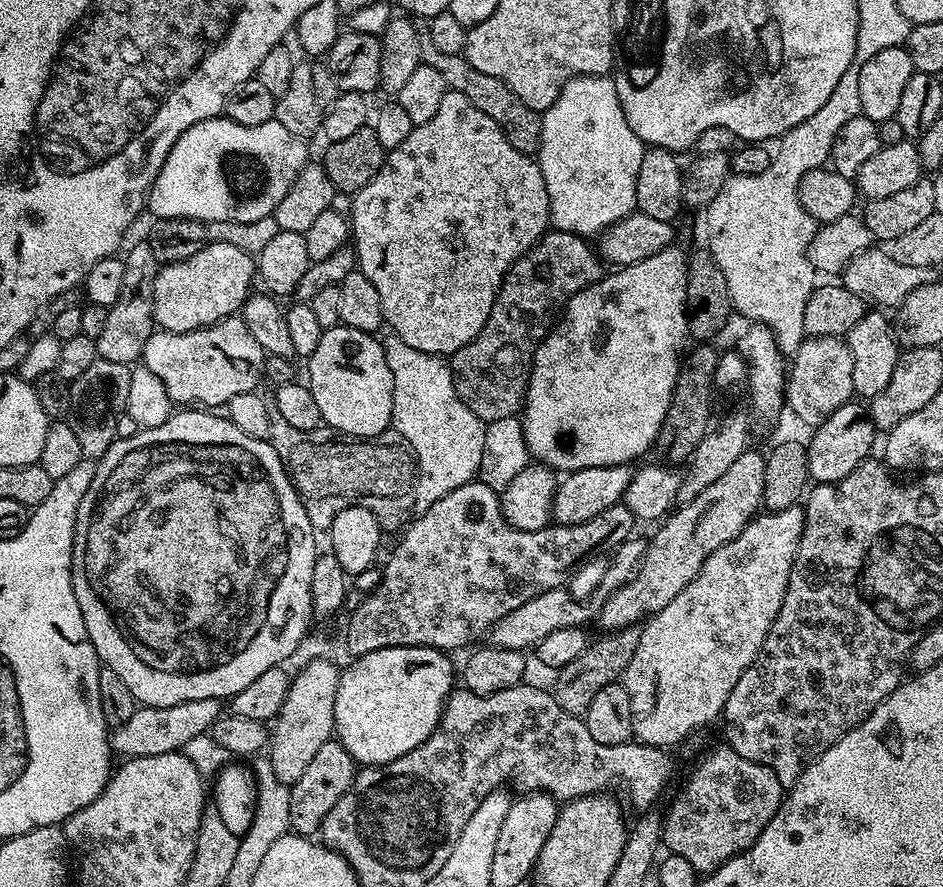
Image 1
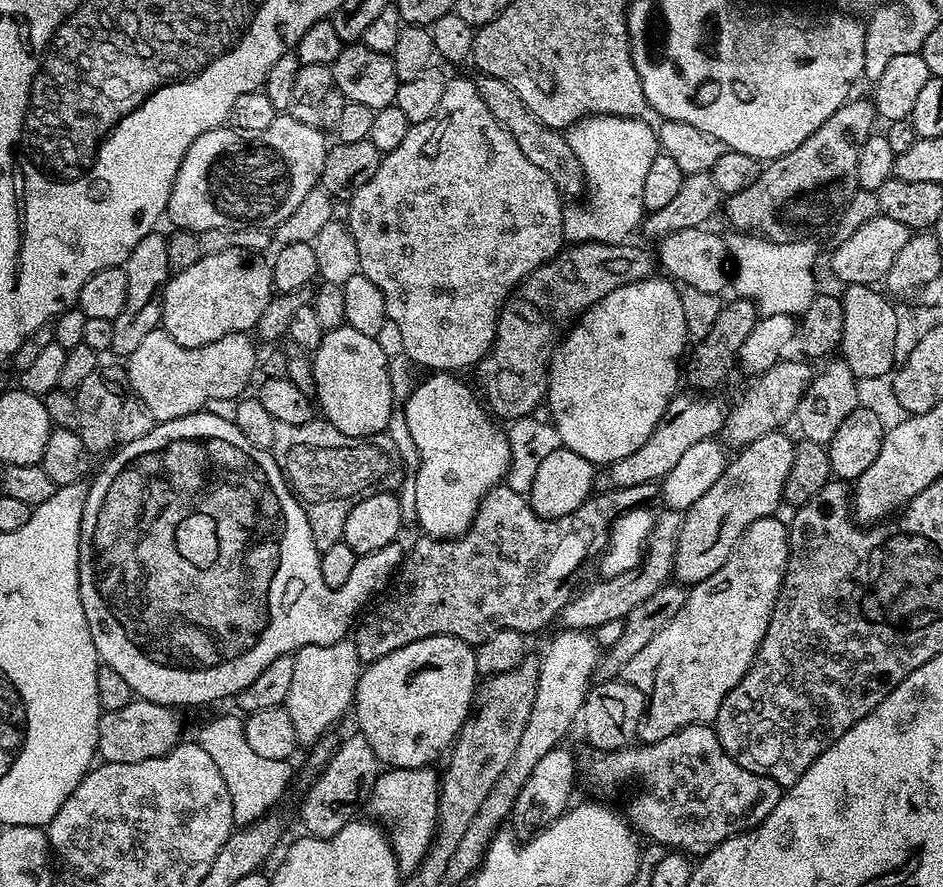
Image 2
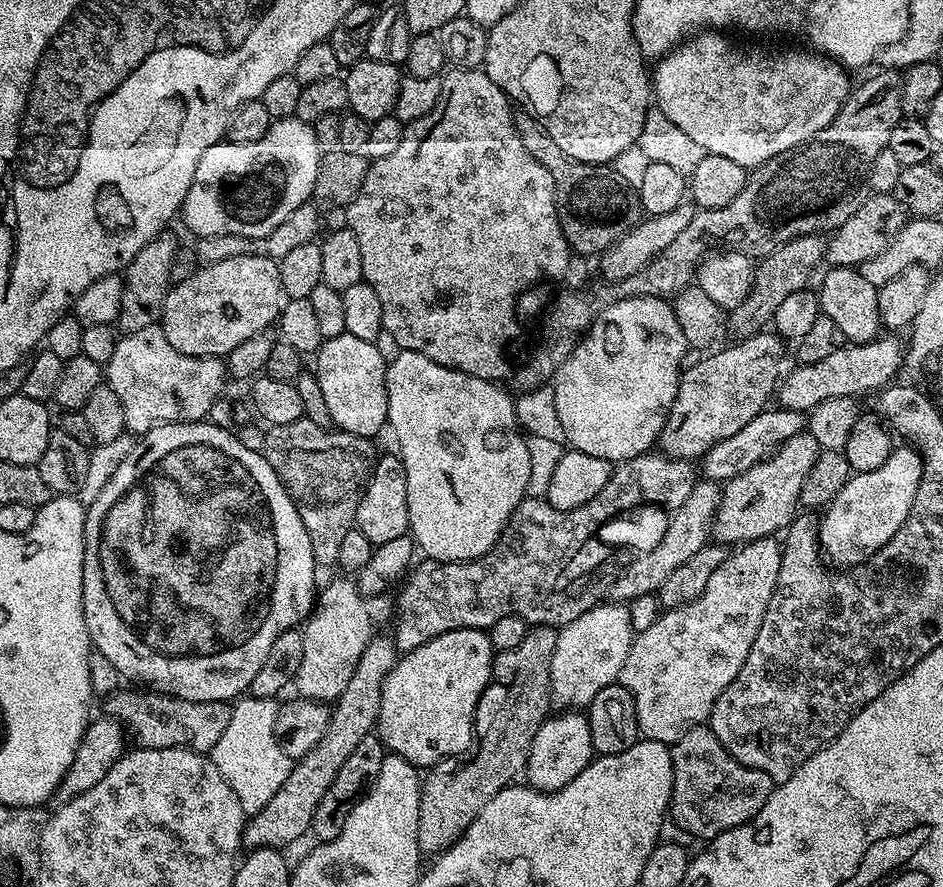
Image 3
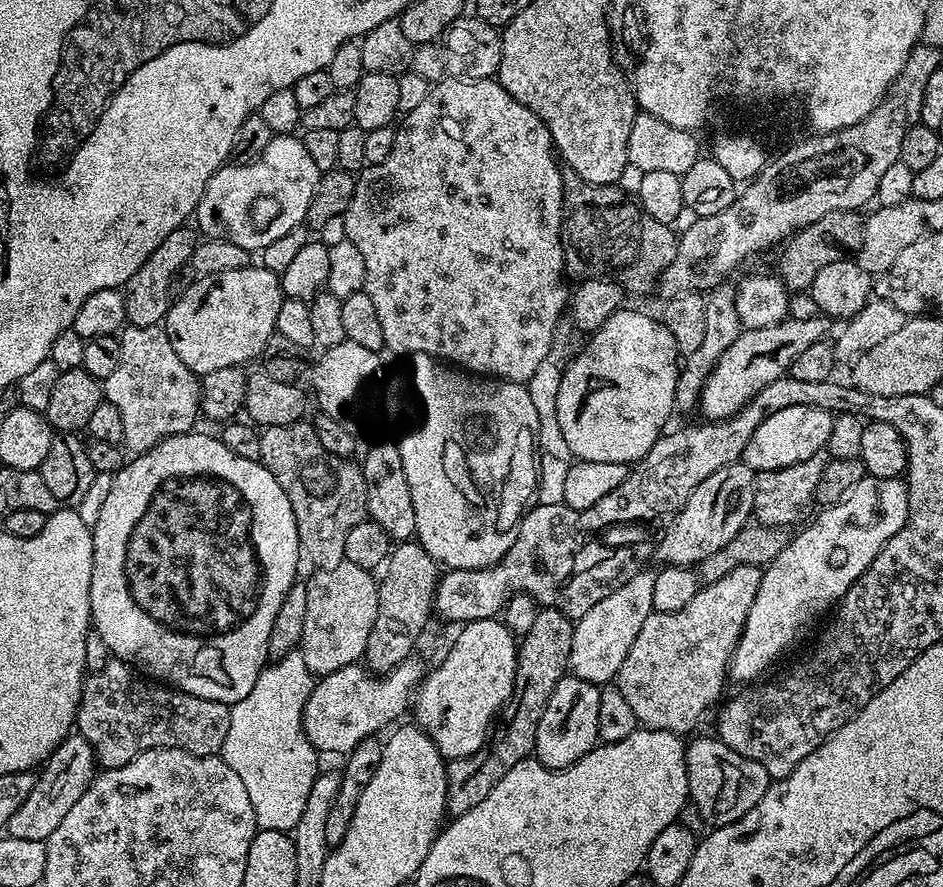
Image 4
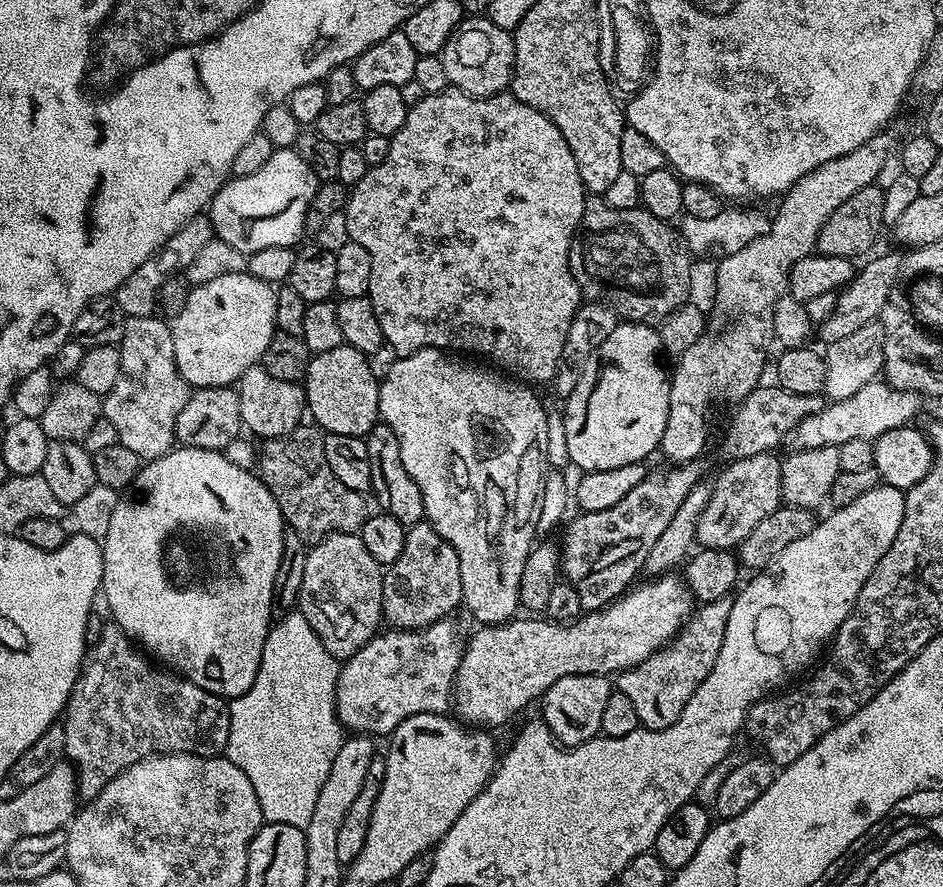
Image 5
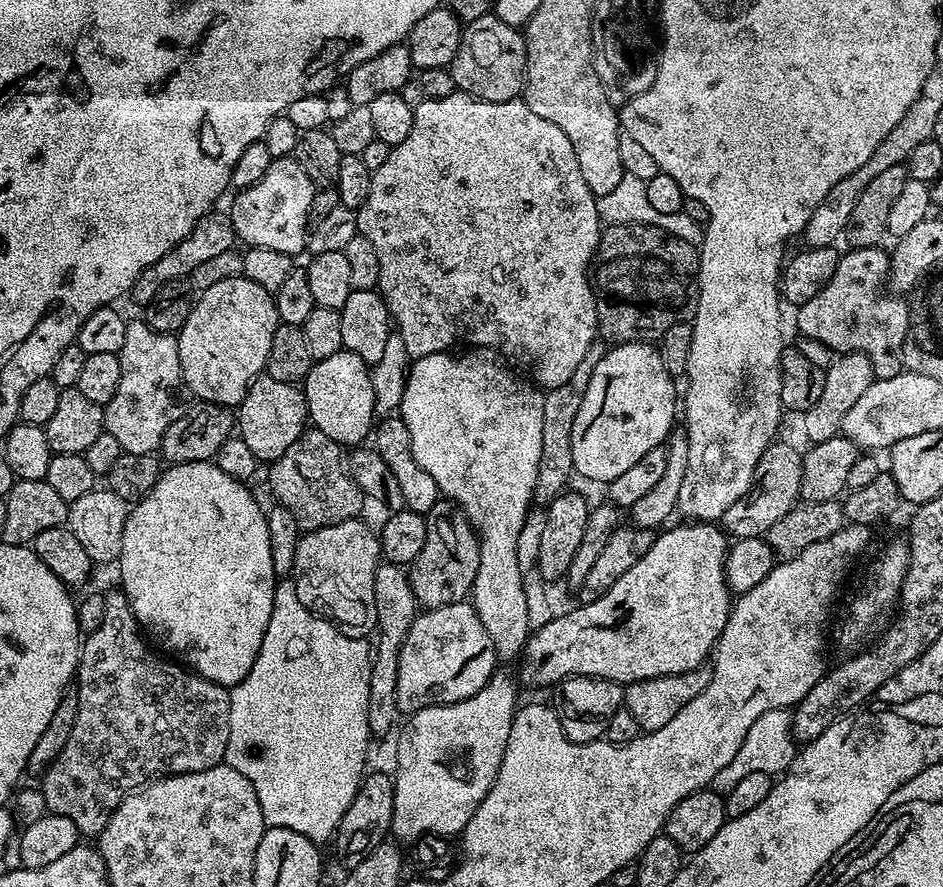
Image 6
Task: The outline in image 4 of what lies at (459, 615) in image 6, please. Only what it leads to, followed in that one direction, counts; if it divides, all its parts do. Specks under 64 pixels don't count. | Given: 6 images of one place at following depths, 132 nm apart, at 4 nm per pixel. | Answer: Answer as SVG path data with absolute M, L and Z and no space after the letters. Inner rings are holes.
M417 658L402 661L394 670L380 675L368 671L359 663L342 666L330 674L319 677L313 683L310 698L304 703L302 726L306 738L317 752L341 752L347 754L358 742L375 737L391 720L409 711L414 693L426 675L426 667Z

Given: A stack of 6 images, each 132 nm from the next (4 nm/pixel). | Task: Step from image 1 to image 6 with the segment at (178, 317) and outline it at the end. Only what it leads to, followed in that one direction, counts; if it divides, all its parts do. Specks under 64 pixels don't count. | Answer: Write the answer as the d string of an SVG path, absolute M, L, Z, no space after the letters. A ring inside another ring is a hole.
M244 275L226 278L226 282L203 289L194 310L190 310L190 318L186 318L186 326L182 326L176 336L182 378L193 397L205 404L220 404L224 408L239 406L257 376L267 369L270 342L274 342L274 330L279 323L280 315L276 312L273 293L262 290L258 282L250 282Z

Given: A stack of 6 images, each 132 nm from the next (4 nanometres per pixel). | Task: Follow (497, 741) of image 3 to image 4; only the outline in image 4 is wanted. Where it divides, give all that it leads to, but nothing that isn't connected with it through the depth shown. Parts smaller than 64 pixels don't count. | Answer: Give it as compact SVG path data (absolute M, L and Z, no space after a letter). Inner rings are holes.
M541 608L534 627L519 641L512 697L501 708L484 747L465 760L447 761L446 812L449 817L461 816L466 814L466 810L478 806L478 802L498 786L502 774L535 753L538 718L542 718L542 710L546 702L550 702L554 686L569 671L568 659L570 646L574 646L575 629L573 617L553 608Z

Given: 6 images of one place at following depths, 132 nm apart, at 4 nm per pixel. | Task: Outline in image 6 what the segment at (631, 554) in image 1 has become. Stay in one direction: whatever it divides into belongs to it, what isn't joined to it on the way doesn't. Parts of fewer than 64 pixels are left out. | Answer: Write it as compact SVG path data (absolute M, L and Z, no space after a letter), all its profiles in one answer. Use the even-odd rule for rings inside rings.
M774 442L762 454L758 466L752 475L752 484L726 510L722 518L722 527L729 537L741 540L742 538L754 538L764 536L791 508L795 508L800 500L800 475L802 474L802 462L804 461L801 449L796 449L792 444L780 444Z

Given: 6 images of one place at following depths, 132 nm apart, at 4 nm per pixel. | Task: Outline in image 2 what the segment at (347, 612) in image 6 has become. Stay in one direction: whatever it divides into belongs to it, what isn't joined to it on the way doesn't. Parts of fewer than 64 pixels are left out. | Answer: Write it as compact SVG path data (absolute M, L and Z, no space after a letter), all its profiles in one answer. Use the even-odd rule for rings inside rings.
M345 638L327 644L326 646L306 646L295 652L294 679L290 682L290 694L283 702L283 707L287 708L290 714L290 722L294 722L294 734L301 745L311 746L320 739L321 736L331 733L332 727L343 718L349 715L356 698L356 684L360 680L362 665L356 647L352 645L351 639Z

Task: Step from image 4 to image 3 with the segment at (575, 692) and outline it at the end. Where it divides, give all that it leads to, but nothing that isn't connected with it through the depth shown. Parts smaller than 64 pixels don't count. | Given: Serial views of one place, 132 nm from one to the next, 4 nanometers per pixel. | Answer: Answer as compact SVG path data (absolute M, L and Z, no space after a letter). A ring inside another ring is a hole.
M560 710L549 715L547 720L538 726L538 734L534 734L534 742L530 746L530 758L526 769L527 787L537 788L540 792L557 792L562 790L594 759L592 739L590 738L590 722L587 715L580 710Z

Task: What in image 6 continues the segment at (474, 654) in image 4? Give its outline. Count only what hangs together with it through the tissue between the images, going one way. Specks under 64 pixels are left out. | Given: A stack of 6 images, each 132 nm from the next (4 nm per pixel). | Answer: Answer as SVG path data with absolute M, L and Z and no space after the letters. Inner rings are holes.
M680 522L677 528L672 527L665 527L653 539L650 550L646 550L646 554L642 554L642 558L638 558L638 562L634 562L634 566L630 566L630 570L626 570L626 574L622 574L622 578L618 578L618 582L614 582L614 586L610 586L610 590L606 590L606 594L589 599L589 604L584 604L581 608L566 613L565 616L564 613L557 614L553 620L546 622L529 635L528 643L525 644L522 651L522 659L519 661L521 664L518 680L521 685L552 684L552 686L556 686L561 680L567 680L570 676L593 676L603 680L613 680L615 684L627 686L634 682L642 682L646 678L680 674L686 670L698 668L713 655L716 641L719 640L722 630L726 626L728 613L732 611L734 603L733 597L728 591L728 578L724 575L724 558L728 555L730 540L723 527L716 522Z

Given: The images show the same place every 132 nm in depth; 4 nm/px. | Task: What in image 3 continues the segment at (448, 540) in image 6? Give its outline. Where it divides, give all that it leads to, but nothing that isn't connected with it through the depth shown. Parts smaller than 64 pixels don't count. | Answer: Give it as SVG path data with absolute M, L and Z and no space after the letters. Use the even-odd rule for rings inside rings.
M373 635L371 642L362 650L362 658L358 658L358 666L354 666L354 674L346 690L331 705L326 734L318 741L318 746L310 750L301 760L295 761L286 778L282 782L282 790L266 802L266 806L255 809L244 826L243 847L248 850L258 848L287 849L287 844L309 835L314 818L314 810L318 810L318 802L330 790L330 782L334 782L334 774L342 770L342 762L354 754L354 749L362 738L373 735L378 718L378 710L382 702L382 686L384 679L395 666L398 659L396 641L391 635Z

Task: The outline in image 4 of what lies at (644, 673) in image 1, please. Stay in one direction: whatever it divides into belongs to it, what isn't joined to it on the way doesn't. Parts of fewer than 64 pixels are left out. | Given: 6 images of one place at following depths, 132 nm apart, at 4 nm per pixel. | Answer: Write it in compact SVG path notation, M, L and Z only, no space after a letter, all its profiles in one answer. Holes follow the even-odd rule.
M738 566L718 578L718 582L701 586L682 610L654 610L646 622L642 622L642 630L638 630L638 638L634 638L634 646L630 646L630 654L626 654L626 662L622 662L614 681L614 687L626 698L630 710L634 710L637 725L685 734L707 714L708 707L724 690L724 679L729 679L732 655L744 632L750 606L754 606L761 575L761 569L754 566Z

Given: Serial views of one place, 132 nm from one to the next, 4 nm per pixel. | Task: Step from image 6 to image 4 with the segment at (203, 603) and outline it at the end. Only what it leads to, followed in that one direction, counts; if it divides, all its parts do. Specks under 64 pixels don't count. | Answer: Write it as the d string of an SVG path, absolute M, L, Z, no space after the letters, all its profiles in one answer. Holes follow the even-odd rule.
M199 430L166 438L155 444L149 452L133 455L131 459L129 464L127 461L111 477L112 484L107 485L106 502L102 502L98 522L91 525L94 546L94 566L90 578L91 627L102 638L102 642L106 642L109 653L115 659L131 664L145 677L198 698L217 700L229 706L237 704L246 698L246 694L250 694L250 690L254 690L258 674L269 663L270 626L274 626L278 609L298 580L296 563L302 560L302 553L290 498L286 498L286 490L278 486L274 474L270 474L265 464L259 460L238 458L238 454L234 454L234 450L226 450L226 446L215 435L207 436Z

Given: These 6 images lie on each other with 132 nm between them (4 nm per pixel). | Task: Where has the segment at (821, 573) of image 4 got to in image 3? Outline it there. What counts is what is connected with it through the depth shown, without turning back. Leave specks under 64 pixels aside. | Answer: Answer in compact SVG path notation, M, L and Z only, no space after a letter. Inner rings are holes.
M893 447L890 458L886 458L886 462L878 466L878 470L857 472L849 476L846 486L842 486L842 490L829 502L828 507L823 509L819 517L820 547L823 555L837 569L853 568L855 564L866 563L874 553L882 550L882 546L886 546L886 542L890 542L890 538L894 538L894 534L898 534L898 530L906 522L914 506L914 498L922 482L922 470L924 469L924 460L920 457L919 451L915 447L907 447Z

